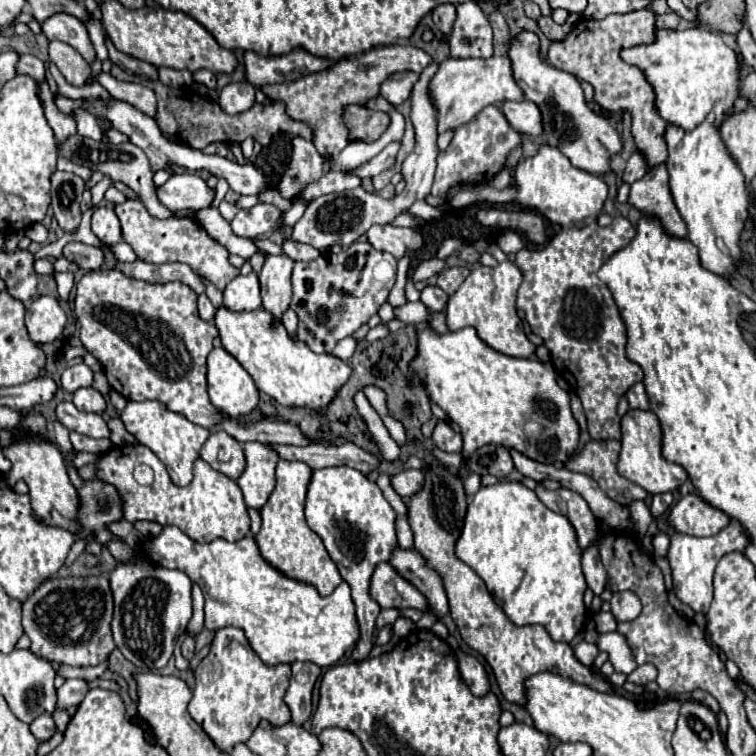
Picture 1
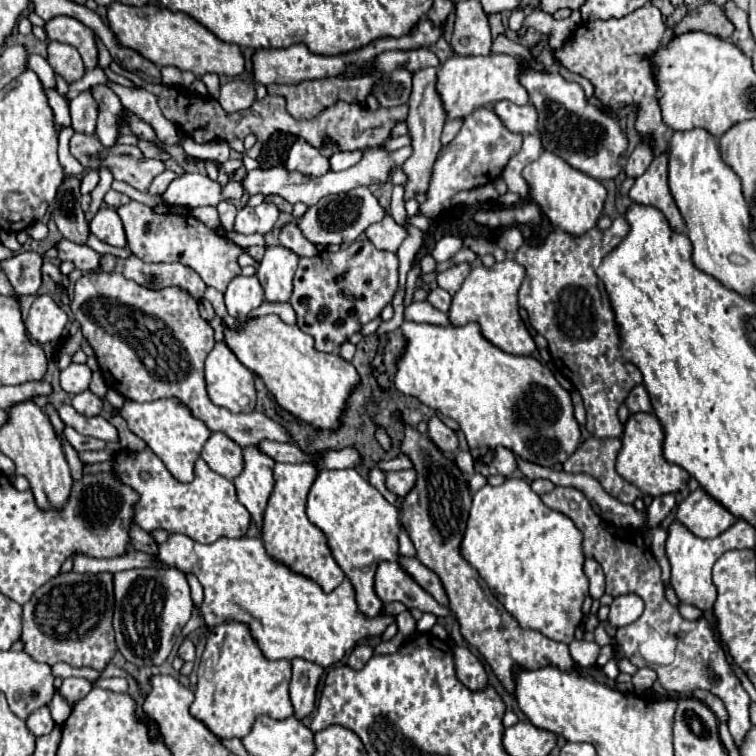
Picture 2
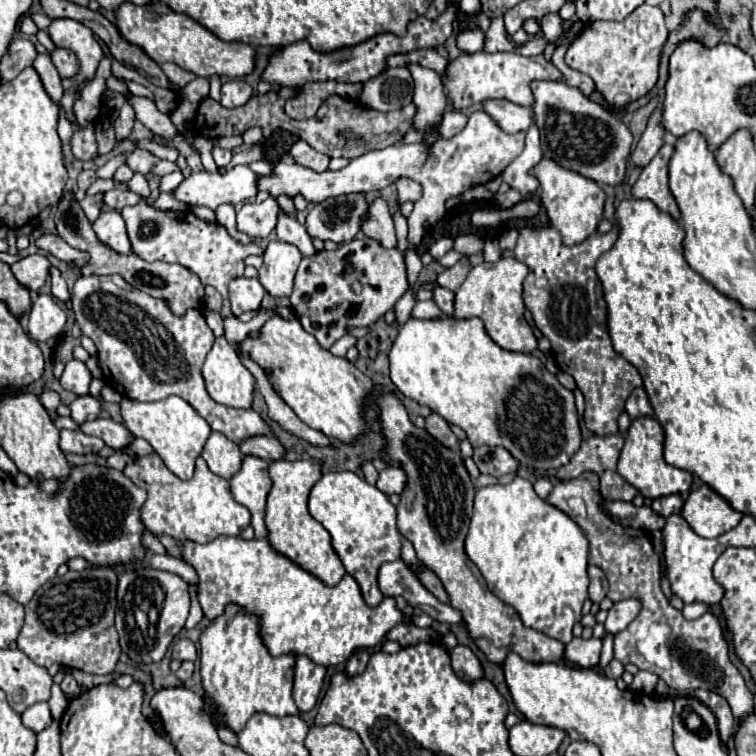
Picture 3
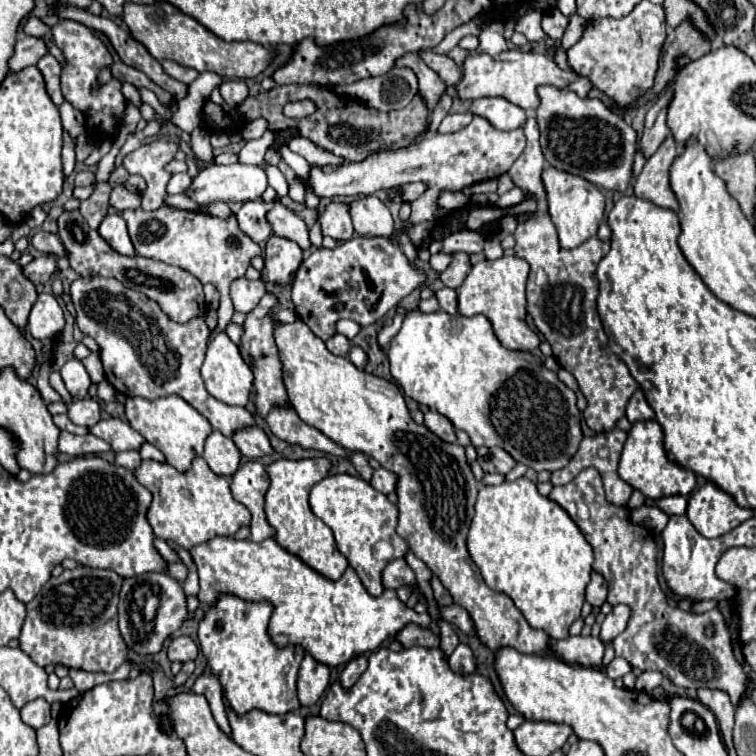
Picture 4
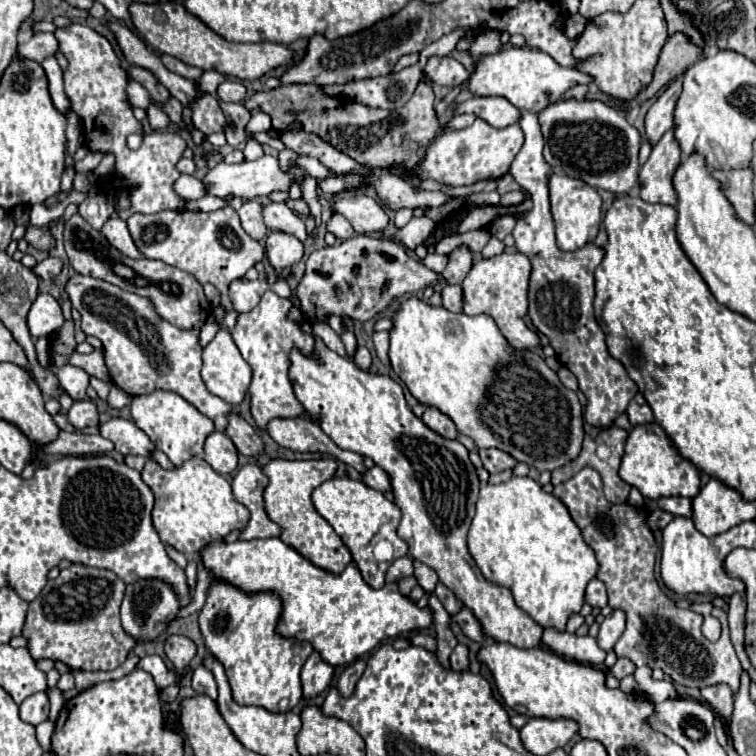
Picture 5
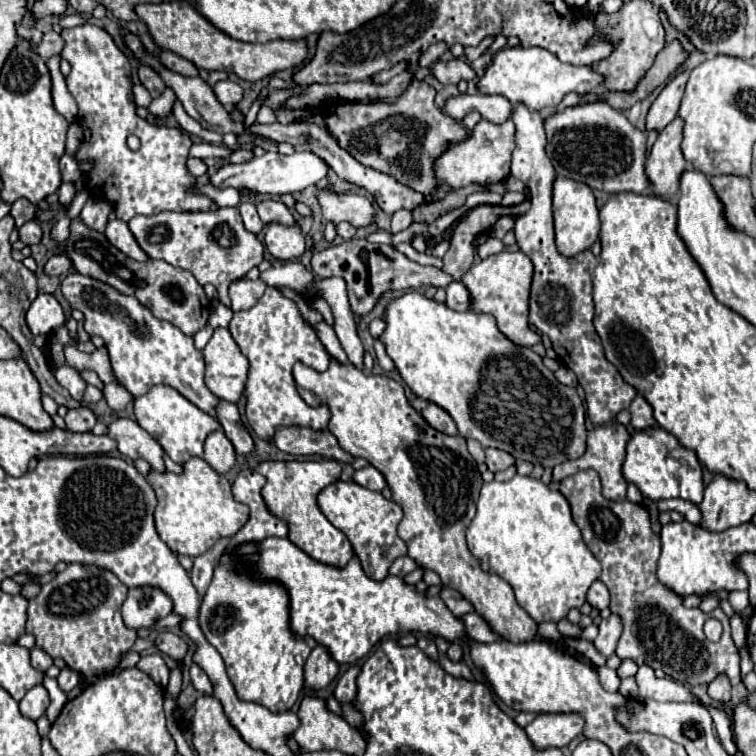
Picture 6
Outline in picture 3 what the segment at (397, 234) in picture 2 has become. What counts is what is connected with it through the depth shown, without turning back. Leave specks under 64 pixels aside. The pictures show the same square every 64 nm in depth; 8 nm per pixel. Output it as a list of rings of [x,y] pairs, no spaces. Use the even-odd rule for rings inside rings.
[[[376,198],[368,204],[366,214],[362,216],[360,230],[374,240],[380,240],[386,248],[396,246],[396,232],[394,232],[394,220],[388,212],[388,204],[382,198]]]

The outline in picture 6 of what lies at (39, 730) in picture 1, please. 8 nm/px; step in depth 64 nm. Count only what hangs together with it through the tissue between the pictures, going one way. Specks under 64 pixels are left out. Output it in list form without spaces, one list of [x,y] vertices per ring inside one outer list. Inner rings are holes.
[[[36,684],[32,686],[26,696],[20,700],[20,712],[24,716],[28,716],[30,720],[38,720],[46,708],[50,704],[50,698],[48,698],[48,690],[42,686],[42,684]]]

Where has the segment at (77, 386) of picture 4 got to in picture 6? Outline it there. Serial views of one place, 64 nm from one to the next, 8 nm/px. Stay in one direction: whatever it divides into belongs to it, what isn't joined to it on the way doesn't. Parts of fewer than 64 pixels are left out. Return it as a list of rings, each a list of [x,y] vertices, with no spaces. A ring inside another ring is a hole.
[[[60,366],[60,368],[54,372],[54,376],[56,376],[58,384],[70,392],[70,396],[72,396],[74,400],[82,400],[86,382],[80,378],[78,370],[74,370],[74,368],[70,368],[70,366]]]

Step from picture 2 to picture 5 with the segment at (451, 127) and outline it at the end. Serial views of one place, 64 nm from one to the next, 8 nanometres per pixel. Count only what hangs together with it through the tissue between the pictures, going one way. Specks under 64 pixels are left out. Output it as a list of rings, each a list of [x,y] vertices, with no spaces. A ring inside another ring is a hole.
[[[460,114],[460,116],[452,116],[444,126],[446,130],[462,130],[462,128],[468,128],[478,116],[474,114]]]

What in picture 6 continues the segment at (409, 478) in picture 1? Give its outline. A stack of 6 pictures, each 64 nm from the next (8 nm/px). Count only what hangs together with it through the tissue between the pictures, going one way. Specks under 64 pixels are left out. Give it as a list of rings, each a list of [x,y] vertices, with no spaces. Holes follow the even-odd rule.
[[[372,466],[356,470],[354,472],[354,482],[364,486],[364,488],[368,488],[368,490],[376,490],[376,492],[380,492],[386,486],[384,476],[376,468],[372,468]]]

